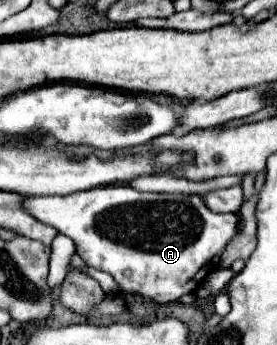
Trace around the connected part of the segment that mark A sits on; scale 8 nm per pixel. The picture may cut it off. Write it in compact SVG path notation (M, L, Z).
M98 186L98 188L90 188L90 190L82 190L82 192L74 192L74 194L68 194L68 196L30 196L26 198L26 210L38 218L40 222L44 224L50 224L54 226L60 234L72 238L76 242L76 248L78 248L78 256L92 268L96 270L104 270L108 274L114 276L114 280L120 284L120 290L122 292L130 292L130 294L140 294L140 296L146 296L150 300L156 300L158 304L166 304L166 302L176 302L180 296L184 294L192 294L194 288L200 288L200 284L204 282L206 274L210 272L210 266L212 270L218 268L220 264L220 254L224 250L224 246L238 234L238 224L240 224L240 216L238 214L216 214L212 212L206 204L204 204L204 198L202 196L196 196L196 194L148 194L148 192L138 192L134 190L132 186Z

